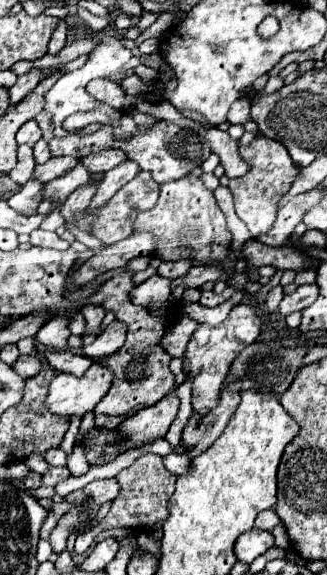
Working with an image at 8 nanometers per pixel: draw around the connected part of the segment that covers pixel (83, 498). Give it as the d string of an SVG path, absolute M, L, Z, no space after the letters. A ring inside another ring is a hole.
M115 478L111 480L93 480L91 484L87 484L83 490L79 492L71 492L65 496L65 500L69 504L73 504L73 508L69 508L57 522L57 526L53 528L49 542L53 546L55 554L61 554L67 548L67 540L71 534L79 536L89 532L89 528L93 528L93 518L97 516L99 508L105 502L113 502L119 494L121 486Z

